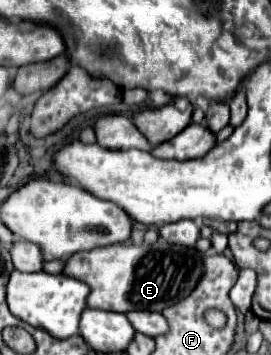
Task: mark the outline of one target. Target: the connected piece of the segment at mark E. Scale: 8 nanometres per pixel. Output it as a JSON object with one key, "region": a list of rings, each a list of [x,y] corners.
{"region":[[[158,239],[154,245],[130,245],[118,243],[112,247],[100,247],[92,251],[80,251],[70,255],[62,269],[64,275],[84,281],[90,287],[86,297],[88,307],[104,311],[162,311],[172,303],[188,297],[192,287],[202,275],[202,255],[196,249],[164,243]]]}

